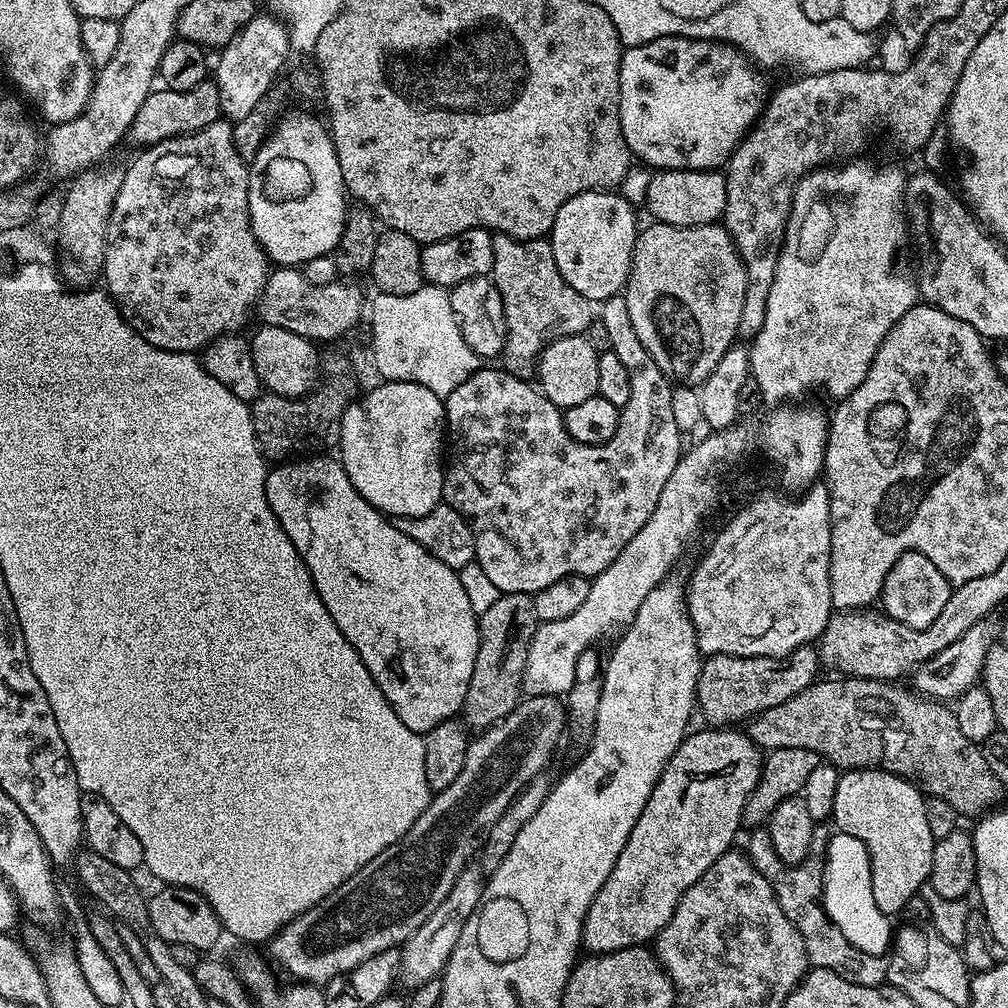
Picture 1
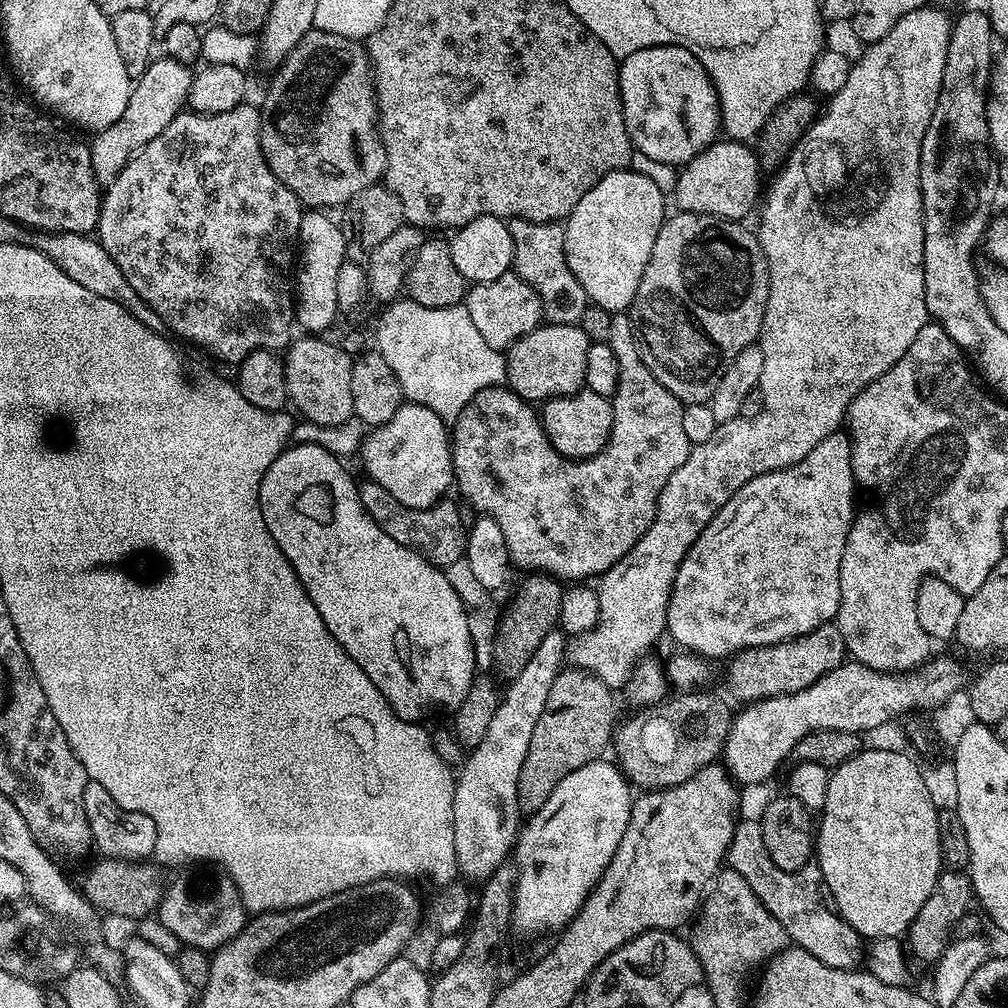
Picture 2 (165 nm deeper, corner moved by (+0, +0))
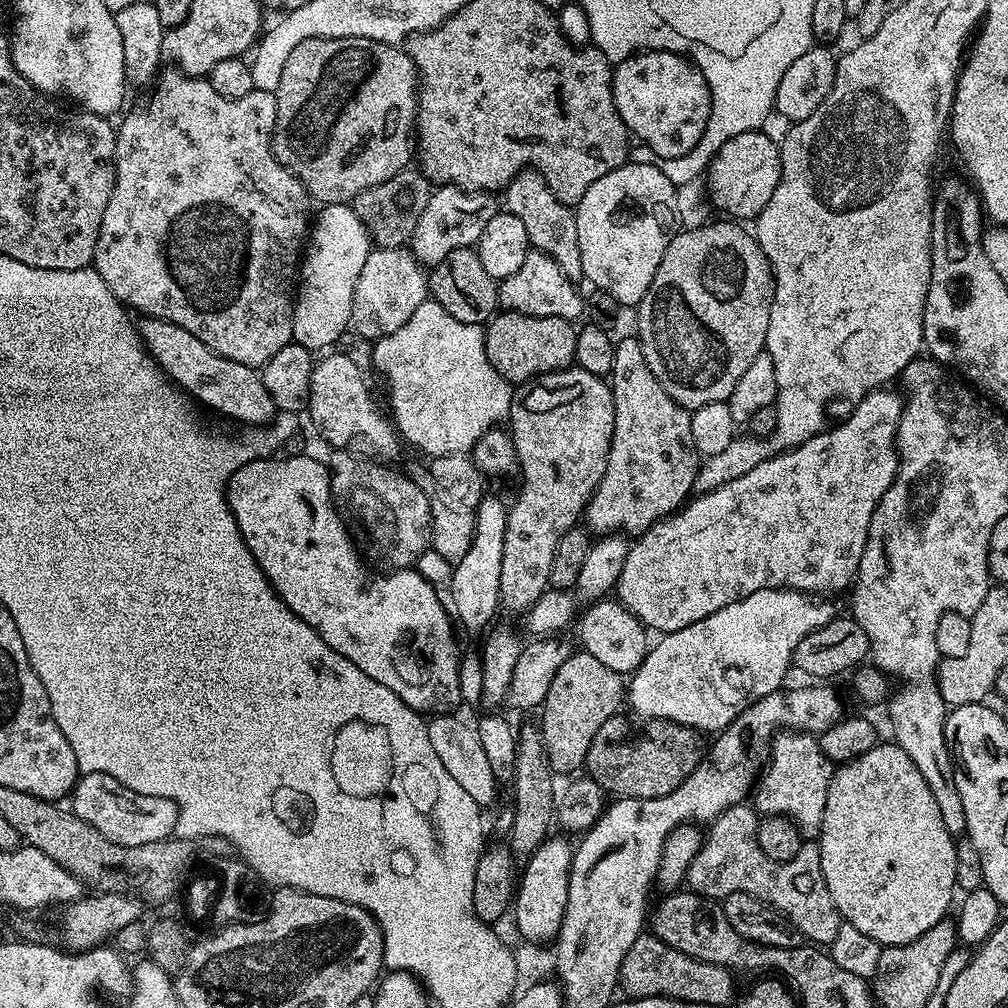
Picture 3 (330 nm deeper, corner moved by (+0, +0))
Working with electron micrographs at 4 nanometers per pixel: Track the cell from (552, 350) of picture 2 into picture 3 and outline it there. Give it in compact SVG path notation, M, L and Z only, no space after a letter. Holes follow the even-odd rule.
M500 310L484 328L486 358L490 358L490 366L494 366L494 370L498 370L498 374L502 374L502 378L506 378L509 384L519 386L543 372L557 372L560 368L569 367L576 359L577 331L577 325L573 321L557 316L523 316L517 312Z

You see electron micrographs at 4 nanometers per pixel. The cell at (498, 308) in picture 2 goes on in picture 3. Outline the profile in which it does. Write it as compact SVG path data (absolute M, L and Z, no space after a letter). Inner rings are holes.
M529 250L526 254L526 262L514 270L498 284L500 290L499 307L505 312L517 312L523 316L557 316L563 320L579 321L579 316L583 317L586 312L586 300L576 289L577 285L546 254Z

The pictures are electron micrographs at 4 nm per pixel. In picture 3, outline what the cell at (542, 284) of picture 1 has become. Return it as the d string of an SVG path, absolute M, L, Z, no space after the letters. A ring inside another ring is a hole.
M525 168L508 183L502 192L502 204L507 212L519 218L522 226L526 226L528 243L533 249L558 262L562 274L574 282L583 277L582 253L578 251L578 226L575 211L569 205L558 202L558 198L546 186L540 172L533 168ZM504 196L504 200L503 200Z

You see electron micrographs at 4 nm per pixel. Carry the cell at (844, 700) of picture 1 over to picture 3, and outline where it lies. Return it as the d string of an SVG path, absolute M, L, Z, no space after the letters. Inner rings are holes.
M649 720L643 725L644 733L632 740L616 740L613 744L607 744L603 735L596 736L594 742L590 742L590 750L584 759L584 768L587 775L600 785L605 793L616 798L662 798L670 794L670 790L678 790L678 786L696 769L702 755L702 748L696 739L697 733L693 729L686 728L682 724L675 724L669 720Z

